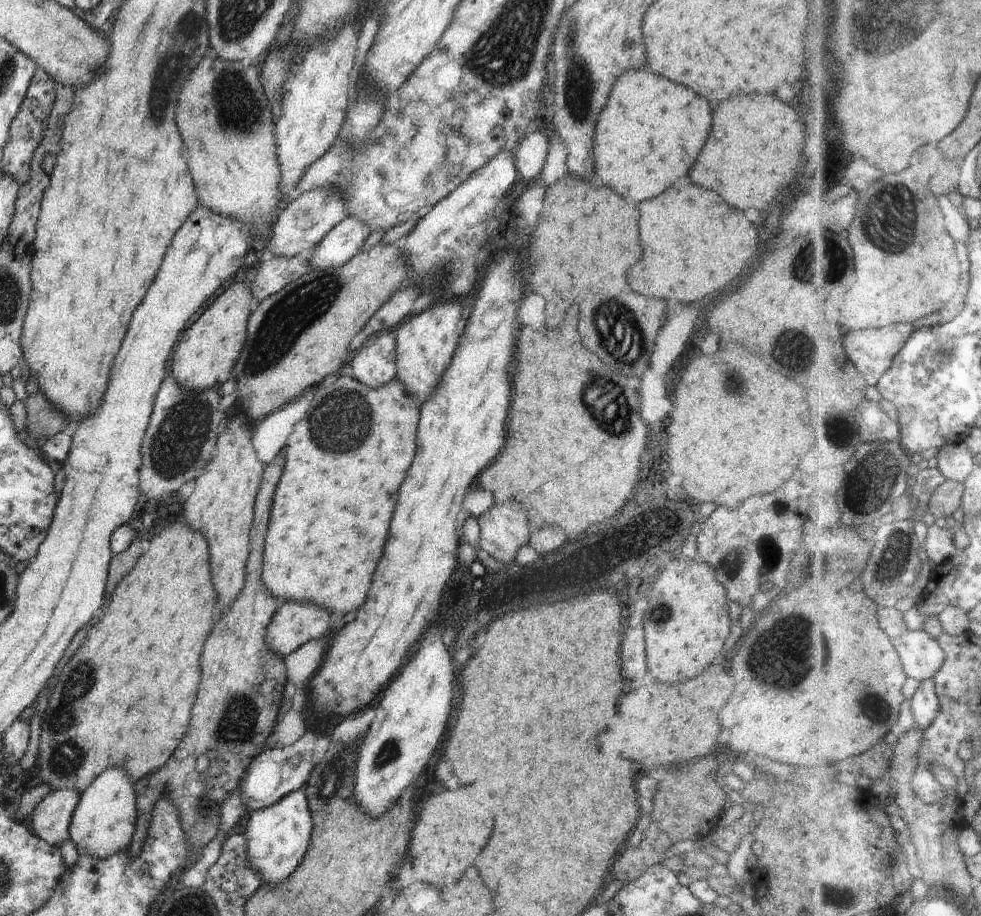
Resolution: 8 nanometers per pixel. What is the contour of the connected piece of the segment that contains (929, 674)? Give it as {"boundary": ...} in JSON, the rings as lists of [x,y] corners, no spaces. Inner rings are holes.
{"boundary":[[[908,630],[896,640],[896,648],[900,648],[908,676],[918,680],[934,678],[946,662],[946,650],[928,632]]]}

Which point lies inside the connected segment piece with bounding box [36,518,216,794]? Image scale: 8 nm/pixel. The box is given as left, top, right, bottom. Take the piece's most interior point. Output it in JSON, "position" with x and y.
{"position":[124,699]}

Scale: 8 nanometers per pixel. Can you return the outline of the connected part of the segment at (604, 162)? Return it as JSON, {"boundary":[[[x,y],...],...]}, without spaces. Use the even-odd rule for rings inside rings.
{"boundary":[[[648,68],[626,70],[616,78],[616,84],[612,86],[612,92],[608,96],[608,104],[604,106],[604,112],[600,112],[596,124],[591,151],[593,172],[600,176],[600,180],[608,188],[612,188],[616,194],[628,200],[642,202],[646,198],[654,198],[668,190],[672,182],[686,176],[686,168],[692,164],[698,148],[704,144],[710,124],[712,112],[708,102],[696,96],[692,90],[648,72]]]}

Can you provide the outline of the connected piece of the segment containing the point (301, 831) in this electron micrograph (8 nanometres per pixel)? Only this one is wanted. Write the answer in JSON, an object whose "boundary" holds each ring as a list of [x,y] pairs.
{"boundary":[[[305,790],[290,792],[269,808],[254,810],[246,822],[248,860],[260,874],[262,883],[280,884],[301,864],[311,844],[313,821]]]}

